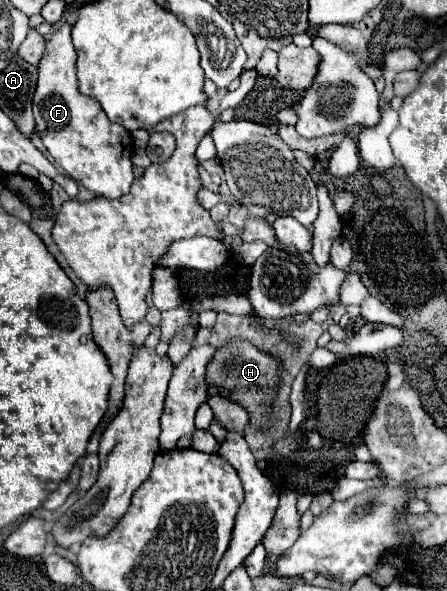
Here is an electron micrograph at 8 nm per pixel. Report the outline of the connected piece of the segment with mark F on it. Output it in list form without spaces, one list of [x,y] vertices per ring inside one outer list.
[[[62,24],[46,44],[46,52],[38,64],[38,84],[34,92],[36,128],[54,156],[58,166],[76,182],[104,198],[120,198],[128,194],[133,176],[131,160],[134,145],[131,133],[120,124],[112,124],[102,106],[94,98],[86,98],[78,90],[76,50],[70,36],[72,24]]]

